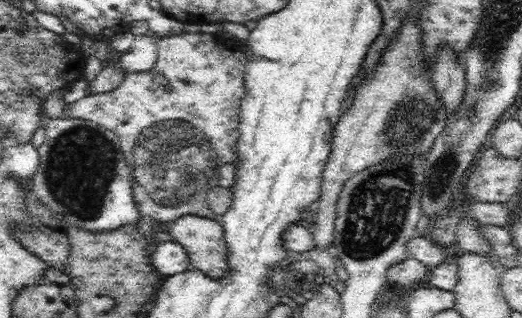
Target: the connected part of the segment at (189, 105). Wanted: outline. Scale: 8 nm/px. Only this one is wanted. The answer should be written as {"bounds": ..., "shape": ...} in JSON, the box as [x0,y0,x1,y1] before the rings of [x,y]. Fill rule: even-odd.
{"bounds":[62,32,249,222],"shape":[[[179,32],[159,38],[157,44],[158,55],[153,72],[127,73],[117,88],[84,96],[65,106],[62,116],[93,121],[119,137],[125,160],[132,172],[134,202],[142,216],[160,222],[175,222],[186,215],[217,220],[207,206],[206,194],[219,185],[219,169],[227,163],[236,164],[240,100],[245,94],[242,72],[249,60],[249,53],[243,52],[243,42],[217,33]],[[155,72],[167,78],[170,89],[164,89],[153,80]]]}

